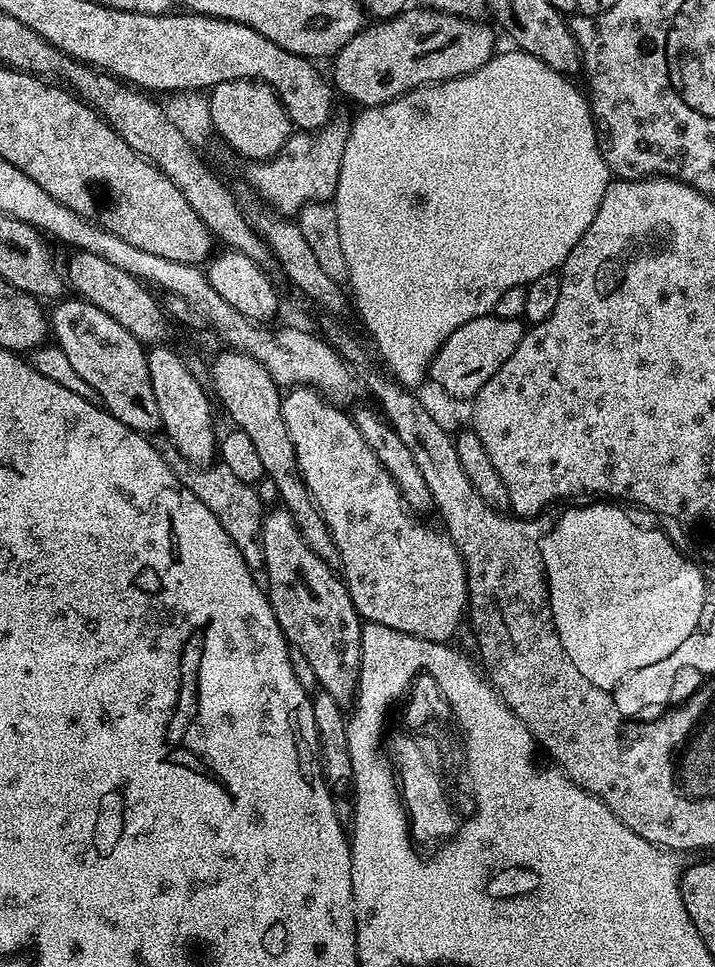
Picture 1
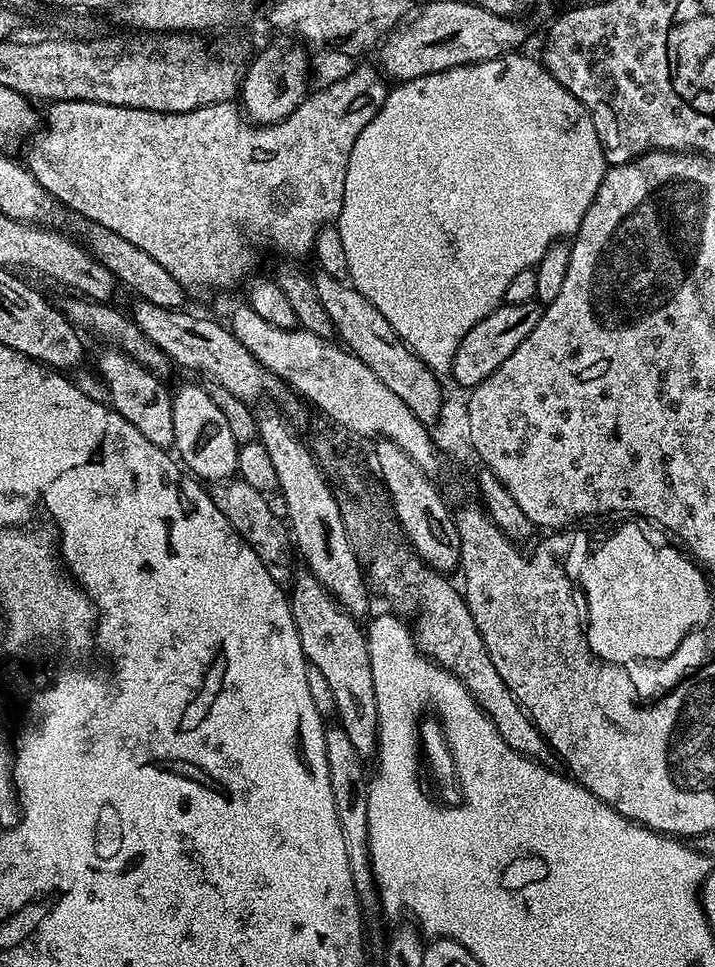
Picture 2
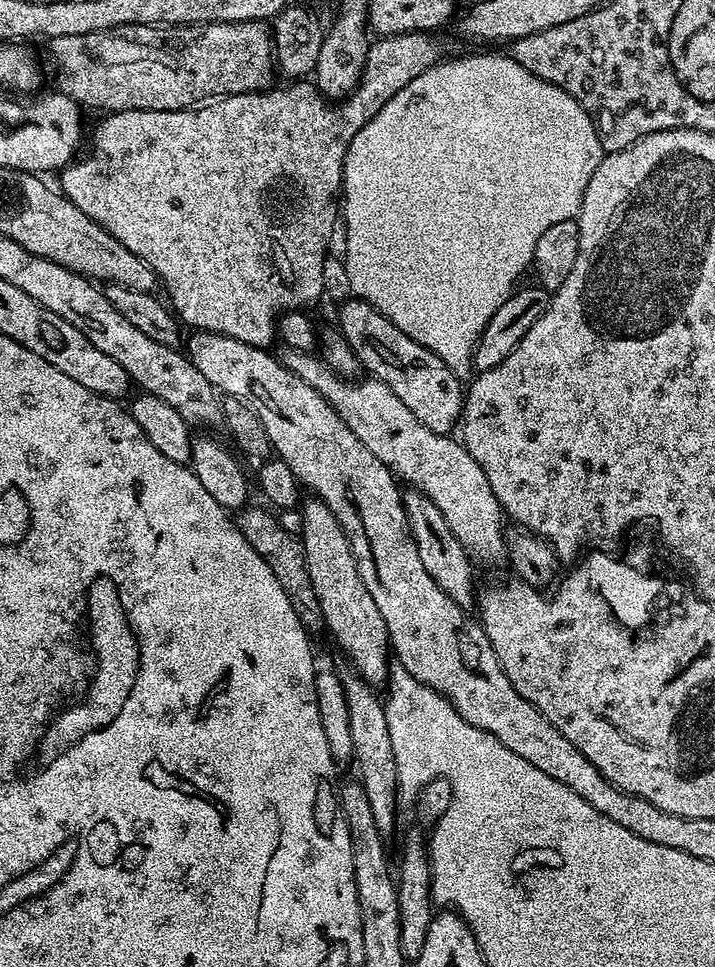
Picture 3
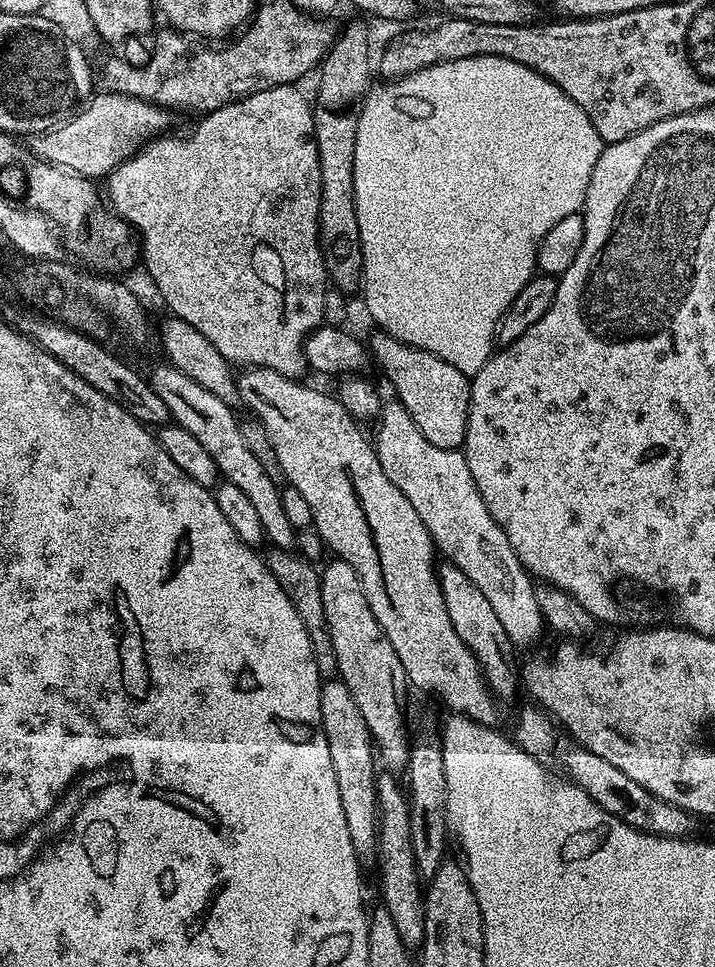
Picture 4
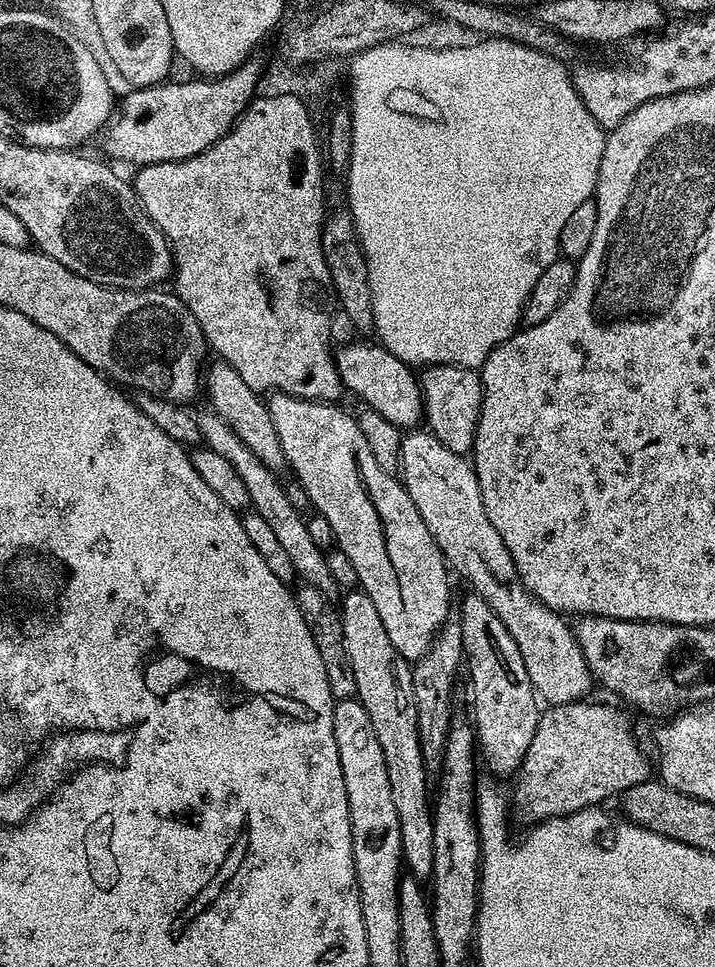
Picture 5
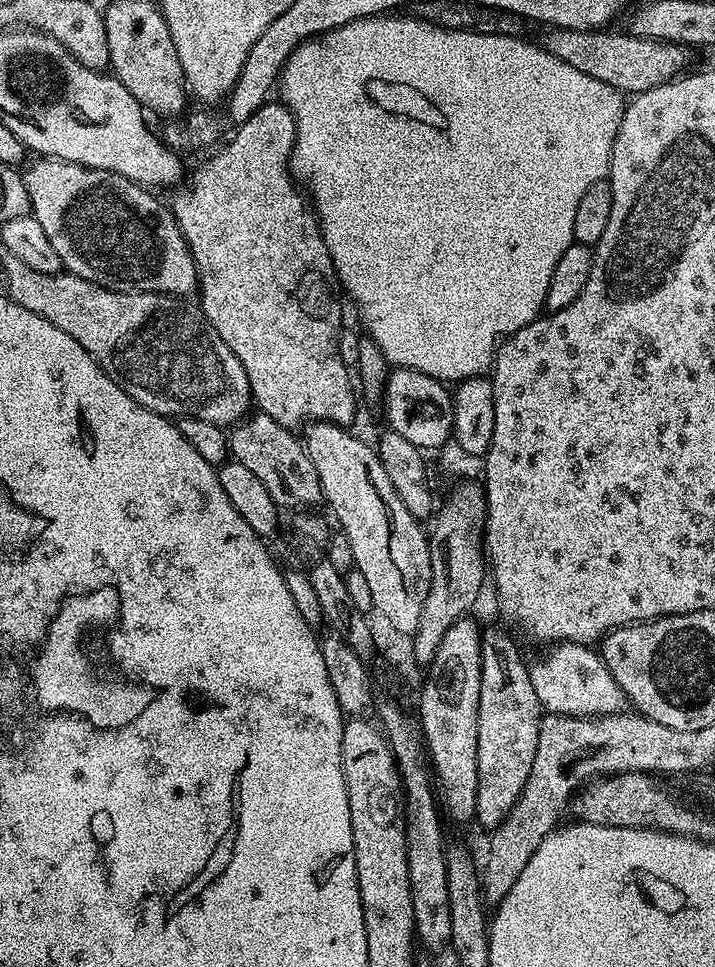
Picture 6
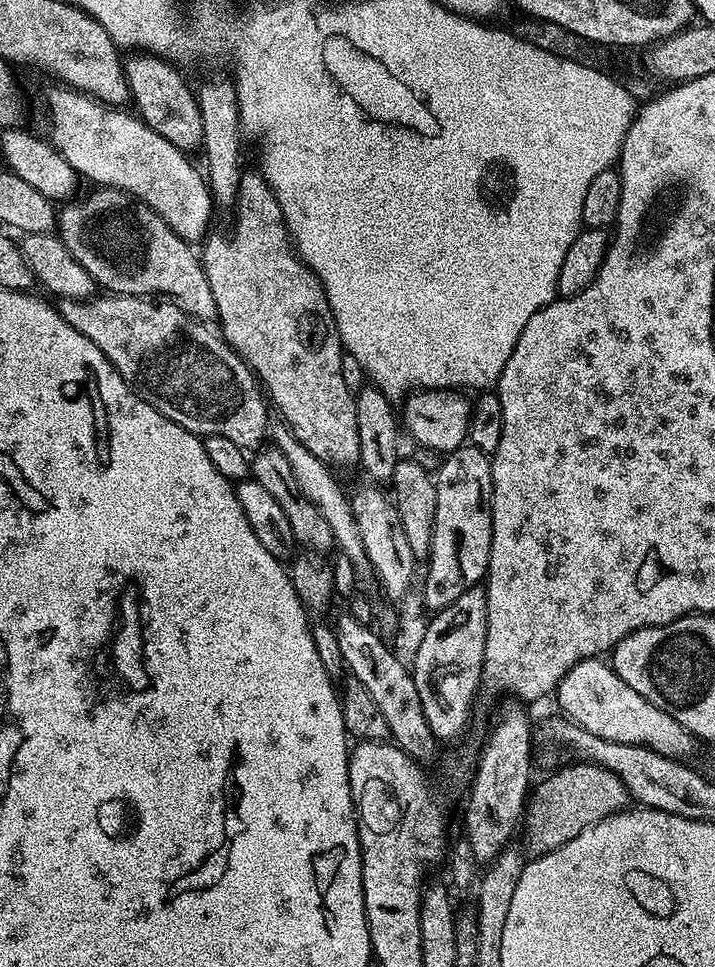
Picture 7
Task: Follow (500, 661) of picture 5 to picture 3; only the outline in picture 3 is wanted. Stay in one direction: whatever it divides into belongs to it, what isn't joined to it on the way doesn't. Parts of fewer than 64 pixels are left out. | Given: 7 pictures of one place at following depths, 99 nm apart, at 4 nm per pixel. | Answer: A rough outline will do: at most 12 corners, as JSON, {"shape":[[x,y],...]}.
{"shape":[[426,494],[403,498],[418,558],[446,598],[478,600],[469,560]]}

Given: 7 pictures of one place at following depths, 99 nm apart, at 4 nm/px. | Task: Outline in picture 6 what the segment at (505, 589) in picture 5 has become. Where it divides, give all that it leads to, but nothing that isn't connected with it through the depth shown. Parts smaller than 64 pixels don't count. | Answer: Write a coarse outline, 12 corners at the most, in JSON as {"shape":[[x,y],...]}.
{"shape":[[556,642],[528,677],[545,713],[629,707],[599,651]]}

